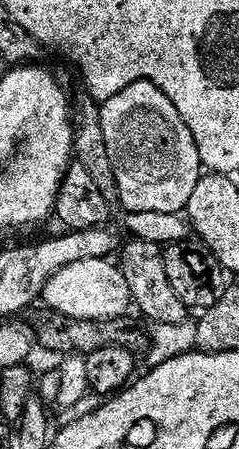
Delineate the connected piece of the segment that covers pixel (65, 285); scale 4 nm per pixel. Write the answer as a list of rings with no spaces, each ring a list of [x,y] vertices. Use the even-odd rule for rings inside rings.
[[[99,258],[98,260],[80,260],[62,268],[48,283],[42,295],[42,302],[47,309],[66,316],[68,319],[90,320],[91,322],[115,322],[125,317],[124,313],[133,309],[134,303],[130,284],[115,261]]]

